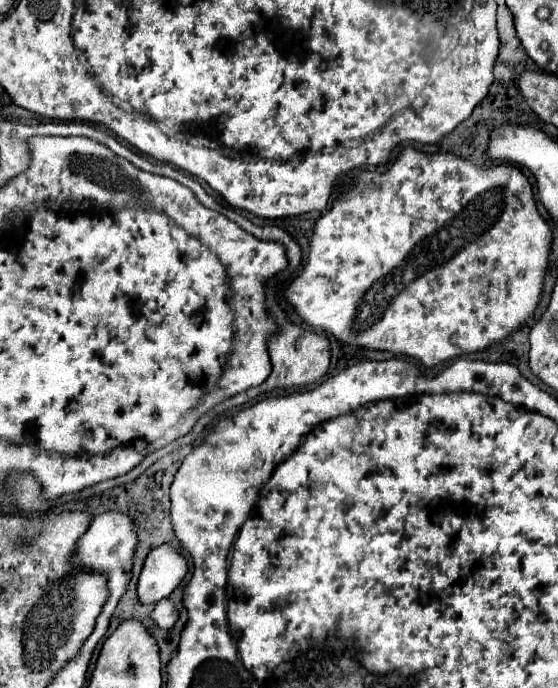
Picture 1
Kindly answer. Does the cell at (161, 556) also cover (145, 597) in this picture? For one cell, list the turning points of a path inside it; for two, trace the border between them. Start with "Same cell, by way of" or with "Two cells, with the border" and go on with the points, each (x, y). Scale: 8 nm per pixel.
Same cell, by way of (156, 593)

